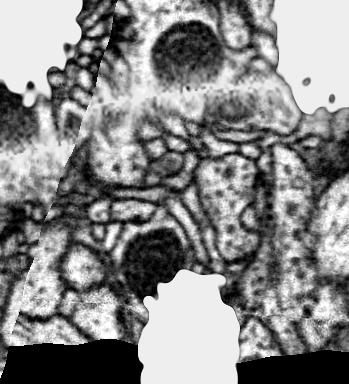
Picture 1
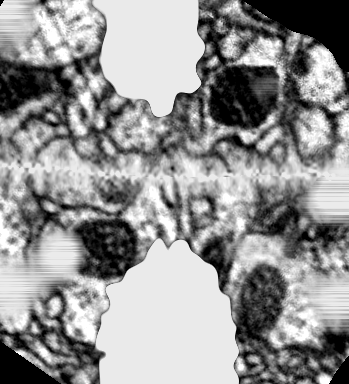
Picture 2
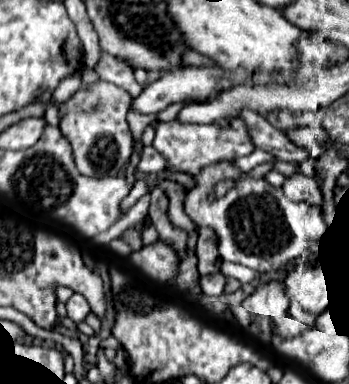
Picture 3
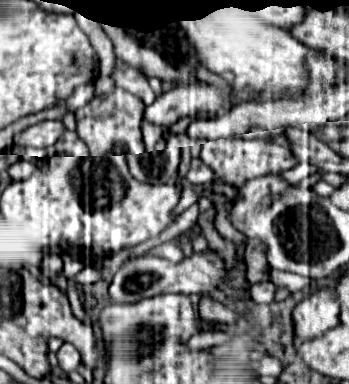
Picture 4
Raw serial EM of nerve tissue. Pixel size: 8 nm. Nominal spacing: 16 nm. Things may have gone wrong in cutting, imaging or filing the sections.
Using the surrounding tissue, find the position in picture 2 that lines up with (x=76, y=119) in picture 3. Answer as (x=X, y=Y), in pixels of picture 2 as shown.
(x=69, y=187)

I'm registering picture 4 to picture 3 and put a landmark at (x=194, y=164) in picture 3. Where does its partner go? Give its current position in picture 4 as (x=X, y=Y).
(x=239, y=178)

